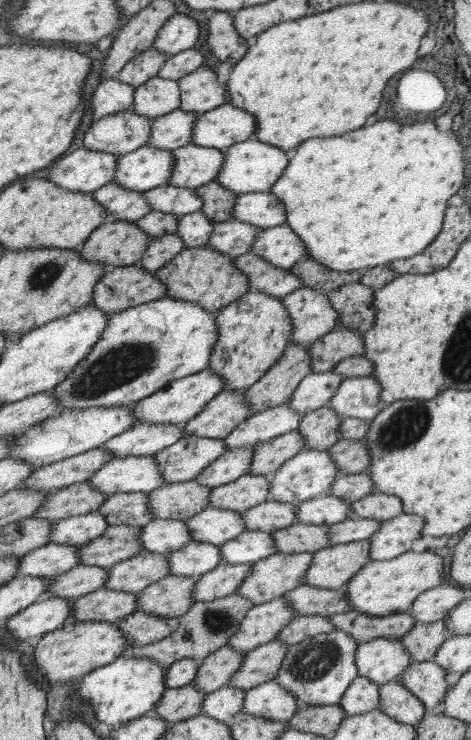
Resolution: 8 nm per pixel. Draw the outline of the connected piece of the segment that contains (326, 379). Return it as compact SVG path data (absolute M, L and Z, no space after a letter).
M332 371L310 373L294 390L289 400L291 409L303 416L303 414L308 414L317 408L325 406L344 379L344 377L336 375Z

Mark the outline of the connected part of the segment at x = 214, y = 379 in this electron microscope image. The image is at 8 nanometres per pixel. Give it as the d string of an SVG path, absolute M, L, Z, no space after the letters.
M210 368L197 374L176 380L164 389L135 402L131 413L140 423L184 424L194 418L214 396L224 391L224 381Z

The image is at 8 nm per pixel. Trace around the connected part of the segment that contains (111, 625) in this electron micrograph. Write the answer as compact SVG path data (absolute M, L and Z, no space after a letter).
M82 620L68 622L35 641L34 654L32 654L34 672L48 678L51 683L73 682L95 668L110 664L128 646L132 646L131 642L117 628L115 622Z

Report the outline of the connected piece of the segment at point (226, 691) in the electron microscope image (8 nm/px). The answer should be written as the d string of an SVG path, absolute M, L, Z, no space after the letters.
M229 685L219 688L205 696L201 714L229 723L236 713L243 710L245 692L246 690Z

